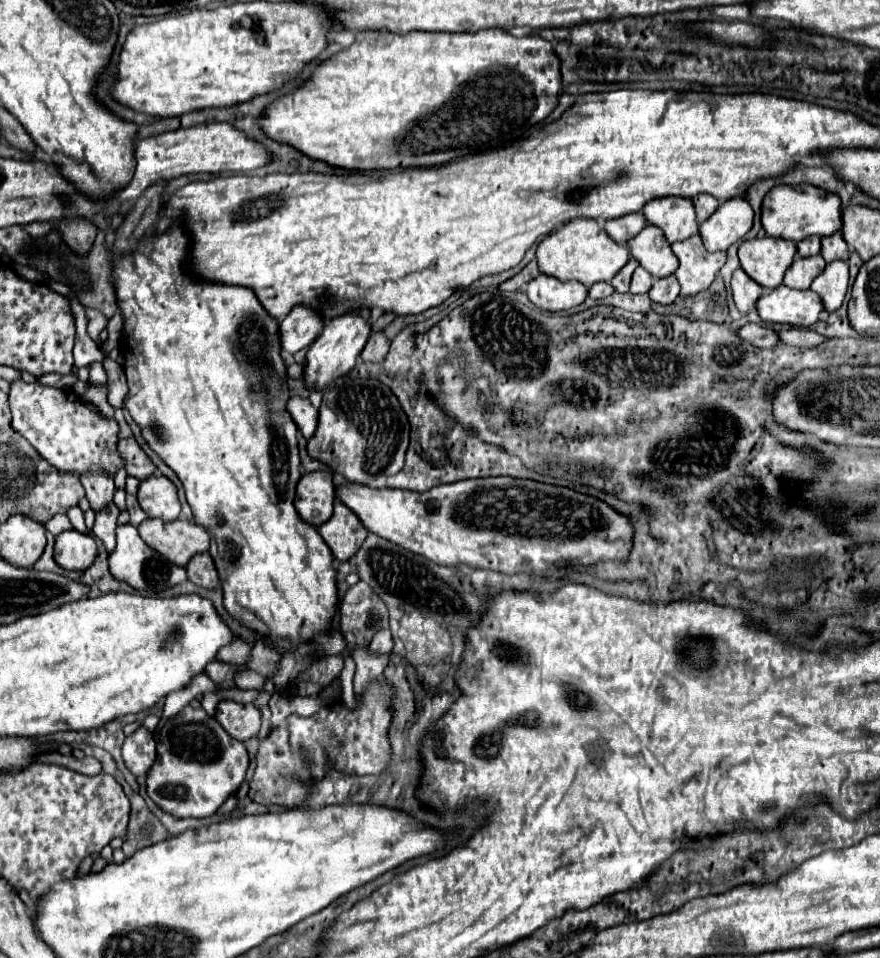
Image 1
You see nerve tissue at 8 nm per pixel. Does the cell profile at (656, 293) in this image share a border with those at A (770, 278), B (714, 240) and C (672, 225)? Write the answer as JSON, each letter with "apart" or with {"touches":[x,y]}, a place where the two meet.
{"A":"apart","B":"apart","C":"apart"}

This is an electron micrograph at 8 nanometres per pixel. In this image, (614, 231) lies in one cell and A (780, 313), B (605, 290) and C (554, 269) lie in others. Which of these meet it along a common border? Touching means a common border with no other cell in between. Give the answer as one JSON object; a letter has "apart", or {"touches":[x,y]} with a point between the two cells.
{"A":"apart","B":"apart","C":{"touches":[611,238]}}

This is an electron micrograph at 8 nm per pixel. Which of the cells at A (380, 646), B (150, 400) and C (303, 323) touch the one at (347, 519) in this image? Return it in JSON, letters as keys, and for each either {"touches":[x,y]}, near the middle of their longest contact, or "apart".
{"A":"apart","B":{"touches":[327,545]},"C":"apart"}

